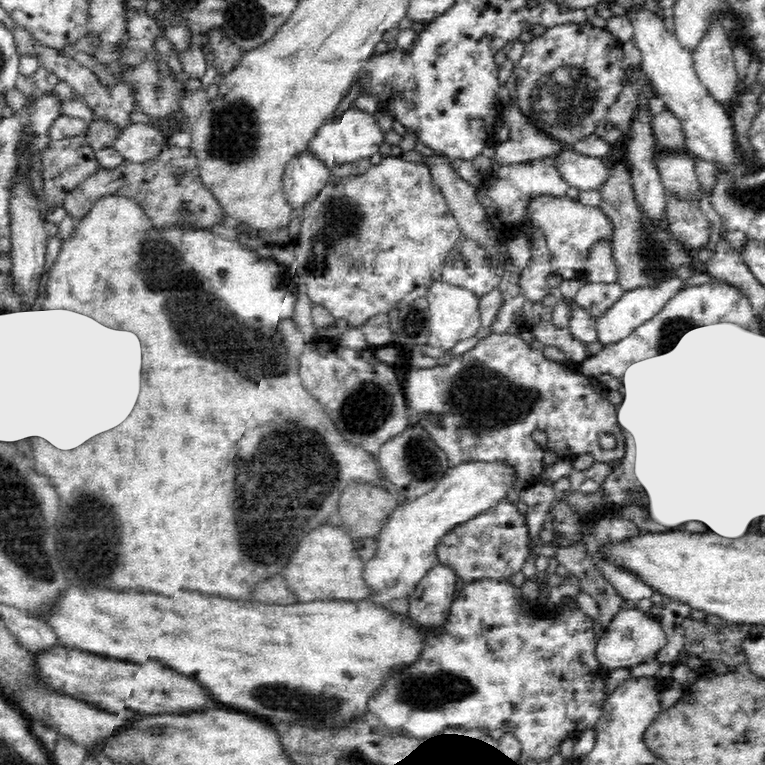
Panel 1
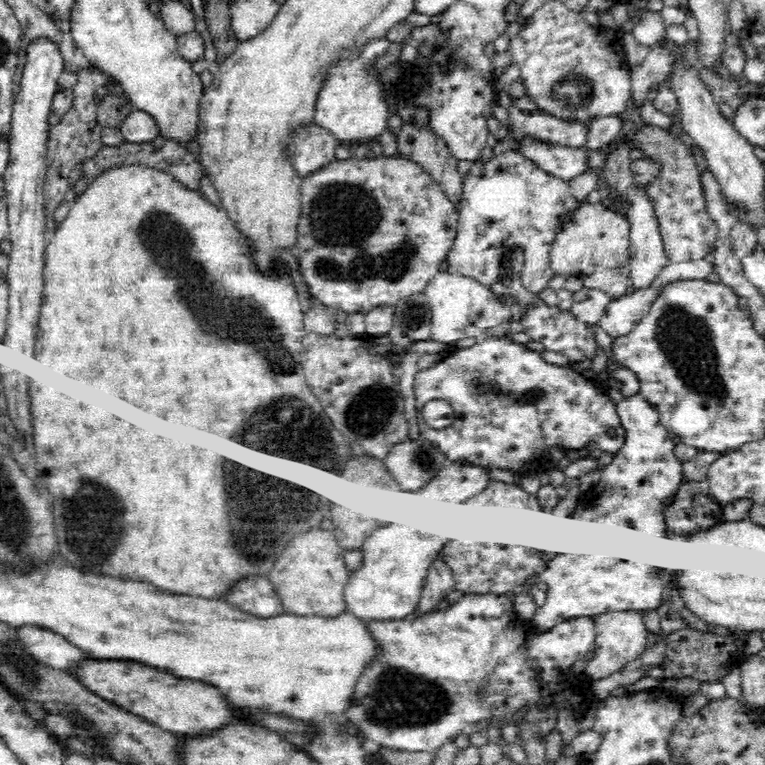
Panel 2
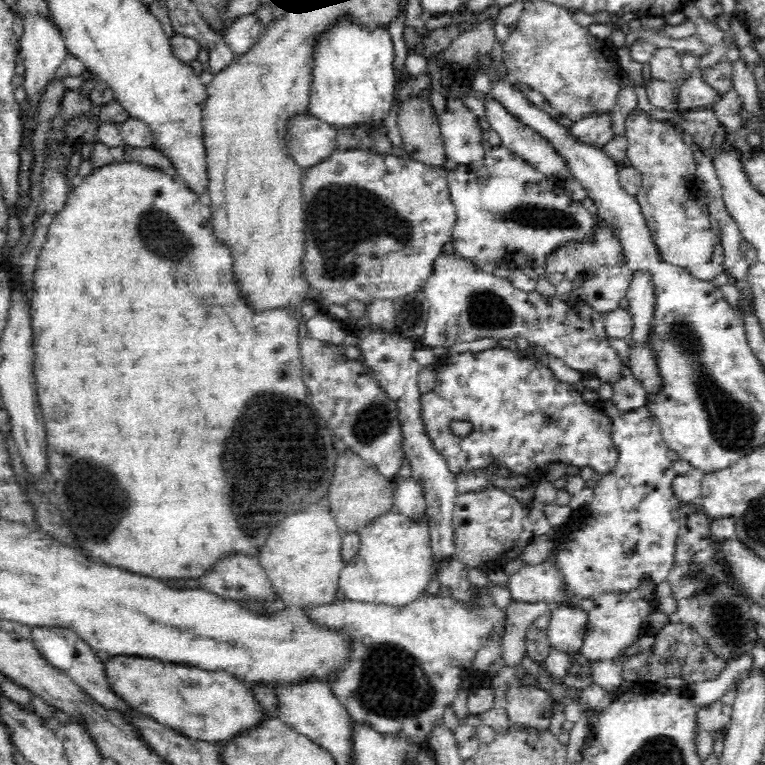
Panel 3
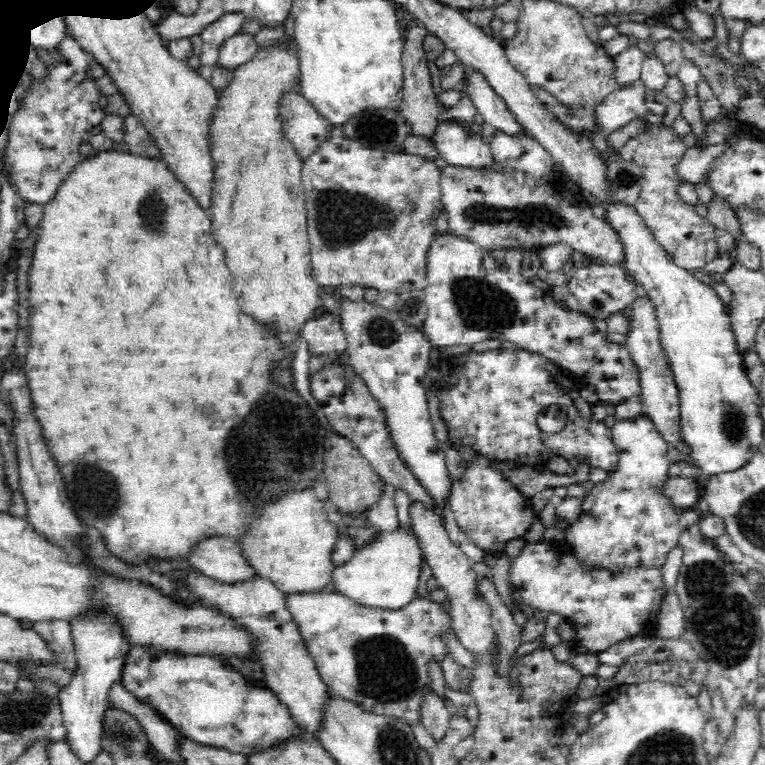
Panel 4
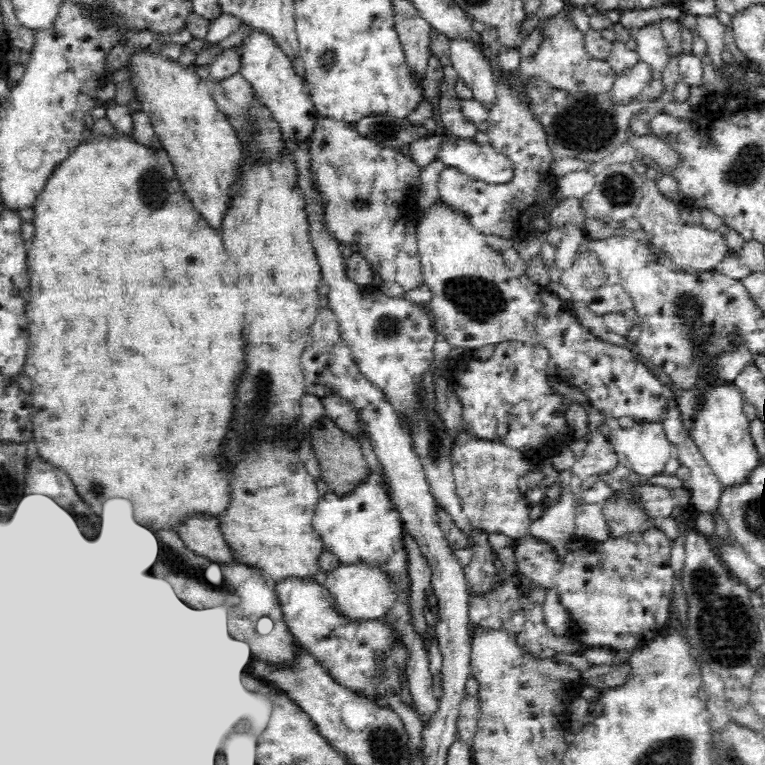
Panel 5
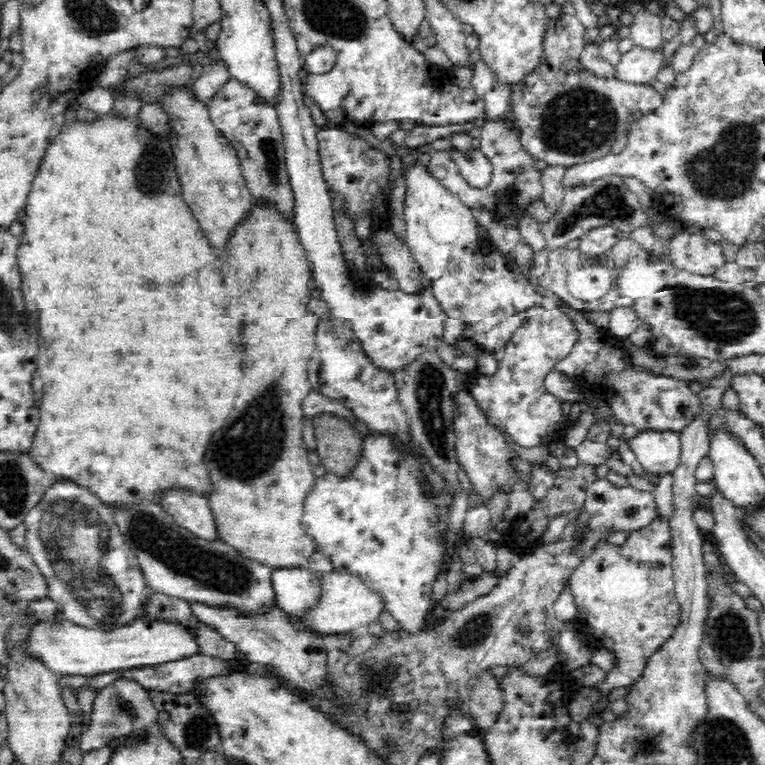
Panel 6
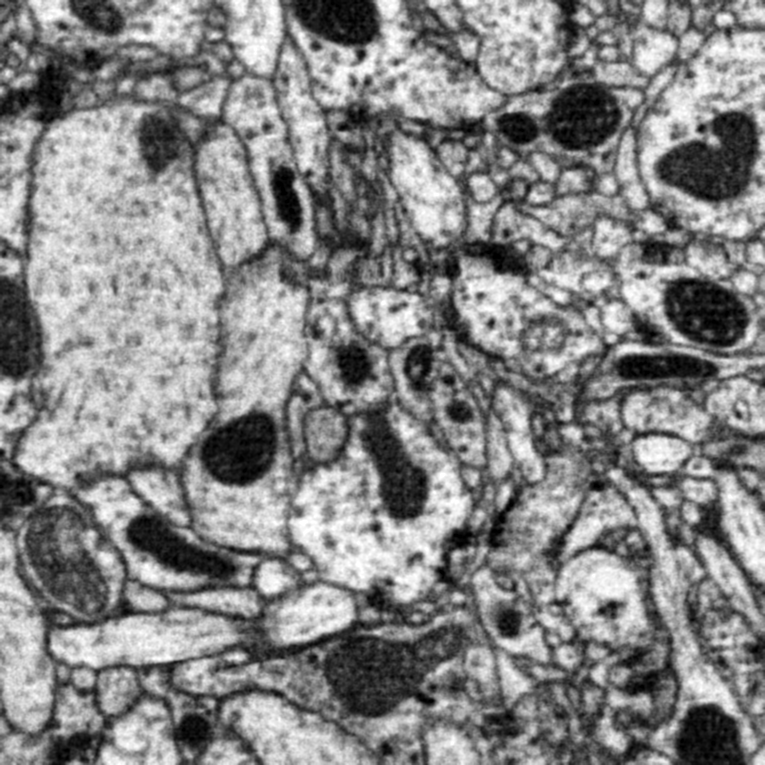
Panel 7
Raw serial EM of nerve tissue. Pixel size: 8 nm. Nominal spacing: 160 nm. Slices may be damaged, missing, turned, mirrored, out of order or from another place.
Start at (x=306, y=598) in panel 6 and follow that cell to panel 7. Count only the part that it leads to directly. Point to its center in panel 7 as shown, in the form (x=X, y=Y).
(x=272, y=576)

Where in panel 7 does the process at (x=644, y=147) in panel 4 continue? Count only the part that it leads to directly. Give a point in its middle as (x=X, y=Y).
(x=710, y=259)

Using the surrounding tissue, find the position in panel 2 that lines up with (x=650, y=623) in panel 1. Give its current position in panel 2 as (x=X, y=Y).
(x=646, y=636)

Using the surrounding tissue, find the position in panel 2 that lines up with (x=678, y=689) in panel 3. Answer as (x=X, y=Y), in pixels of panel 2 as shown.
(x=677, y=694)

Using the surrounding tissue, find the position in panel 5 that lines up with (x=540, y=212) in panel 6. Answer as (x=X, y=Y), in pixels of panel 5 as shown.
(x=547, y=212)

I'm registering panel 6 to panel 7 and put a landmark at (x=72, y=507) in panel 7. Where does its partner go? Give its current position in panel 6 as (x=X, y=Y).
(x=79, y=507)

